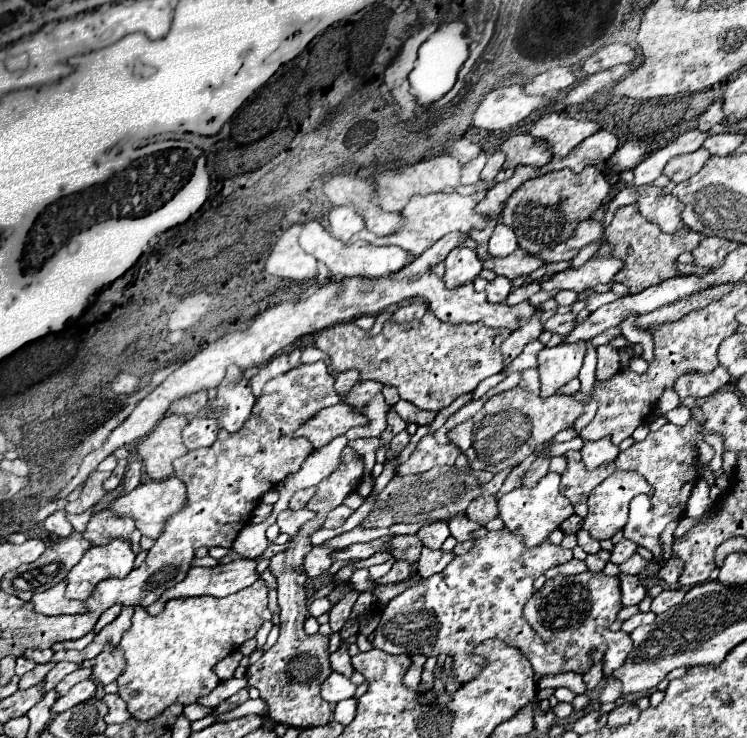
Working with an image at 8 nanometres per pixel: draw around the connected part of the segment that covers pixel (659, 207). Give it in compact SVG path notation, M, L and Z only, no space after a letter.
M640 187L638 189L638 209L640 213L656 223L664 233L676 233L678 229L684 227L680 213L684 205L672 197L672 195L662 195L660 187Z

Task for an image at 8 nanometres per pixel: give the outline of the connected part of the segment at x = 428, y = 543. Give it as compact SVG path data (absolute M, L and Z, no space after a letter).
M434 521L434 523L424 523L416 535L420 537L424 547L440 549L442 543L450 537L450 529L448 529L446 521Z

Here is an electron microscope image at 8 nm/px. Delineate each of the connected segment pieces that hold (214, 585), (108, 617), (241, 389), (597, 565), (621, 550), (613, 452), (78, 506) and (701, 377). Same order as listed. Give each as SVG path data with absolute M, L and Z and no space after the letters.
M236 559L228 565L216 565L212 569L206 567L192 567L184 581L170 587L162 593L162 597L148 607L148 613L156 615L164 609L164 603L168 599L178 597L200 597L200 595L212 595L212 597L228 597L240 589L250 587L260 579L256 571L256 561L252 559Z
M114 605L114 607L110 607L110 609L106 609L104 613L102 613L102 617L98 619L98 623L96 623L96 627L94 627L94 633L98 633L98 631L102 631L102 627L106 627L108 623L112 623L118 615L120 615L120 605Z
M230 365L224 381L216 387L216 391L218 393L212 403L216 407L218 425L230 433L236 433L250 417L250 411L256 403L256 397L252 395L252 389L248 379L244 377L244 371Z
M600 549L600 553L596 555L586 557L586 565L590 571L602 571L608 561L610 561L610 551L604 551L604 549Z
M628 539L618 541L618 543L614 545L614 549L612 549L612 563L614 563L614 565L624 563L630 555L636 553L636 547L638 547L638 545L632 543L632 541L628 541Z
M602 437L598 441L584 441L584 447L580 449L582 453L582 463L586 469L596 469L598 465L606 465L614 461L620 453L616 445L612 445L610 437Z
M94 471L94 473L86 479L80 497L78 497L76 501L72 501L72 503L66 503L66 507L64 507L66 513L78 515L78 513L84 513L86 509L90 509L92 505L96 505L96 503L104 497L104 493L106 493L104 487L102 487L102 483L104 483L108 477L110 477L110 473Z
M718 367L712 373L686 373L686 375L682 375L676 381L674 391L678 393L680 399L686 399L686 397L706 399L712 393L718 393L728 381L730 381L728 371Z

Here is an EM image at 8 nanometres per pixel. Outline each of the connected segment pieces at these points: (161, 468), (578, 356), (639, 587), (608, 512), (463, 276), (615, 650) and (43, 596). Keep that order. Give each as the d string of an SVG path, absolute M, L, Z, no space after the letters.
M170 413L160 421L160 425L156 425L156 429L152 429L152 433L148 433L138 443L136 453L140 455L150 479L168 479L174 473L172 461L188 453L180 435L186 423L188 419L184 415Z
M560 343L556 347L544 347L538 353L538 373L540 373L540 395L550 397L570 379L578 377L582 359L586 353L586 343Z
M620 573L618 579L620 579L620 589L622 589L622 603L624 603L624 607L626 607L626 605L638 605L638 603L644 599L644 595L646 595L646 587L642 585L640 577Z
M620 471L620 473L612 473L610 477L606 477L600 485L594 487L594 491L588 497L588 515L584 519L584 529L590 533L590 537L594 537L596 541L600 539L610 539L616 531L620 531L626 521L628 521L628 505L630 501L640 495L652 495L654 489L652 485L648 485L648 481L636 473L636 471Z
M456 247L456 249L452 249L448 253L444 265L446 265L446 273L444 273L442 281L446 283L448 289L460 287L466 281L474 281L478 277L478 273L482 271L482 261L468 247Z
M600 629L600 635L608 643L608 651L604 657L604 675L610 677L610 673L618 669L624 663L626 655L630 653L632 639L624 631L610 631L610 629Z
M60 581L58 585L50 587L48 591L32 595L30 603L36 613L42 615L64 615L64 613L84 613L86 605L84 601L70 601L64 597L66 583Z

